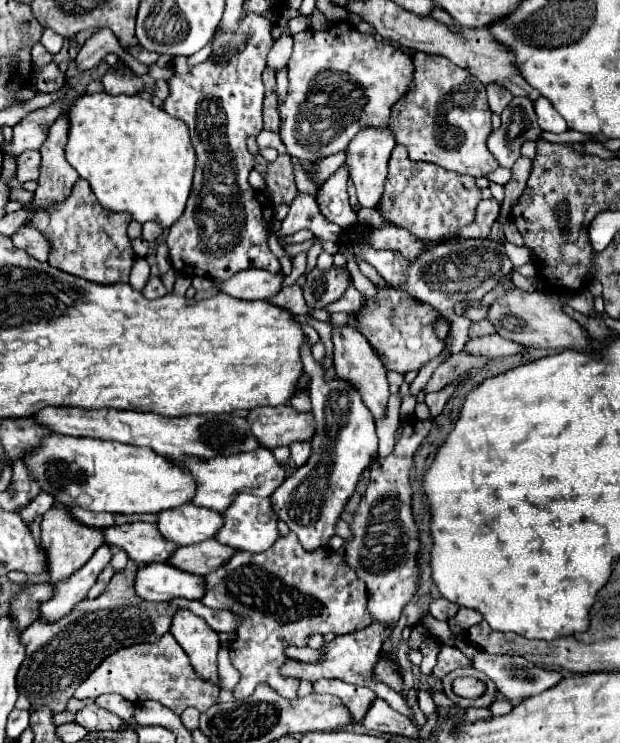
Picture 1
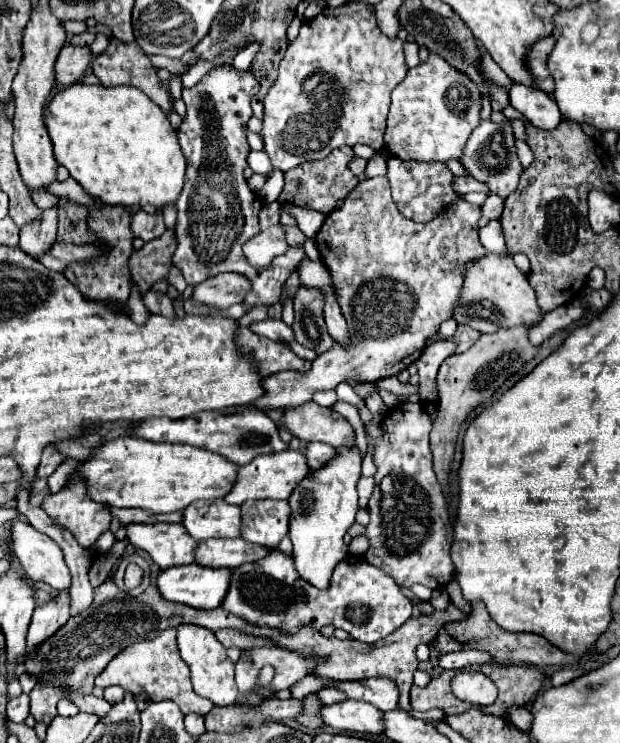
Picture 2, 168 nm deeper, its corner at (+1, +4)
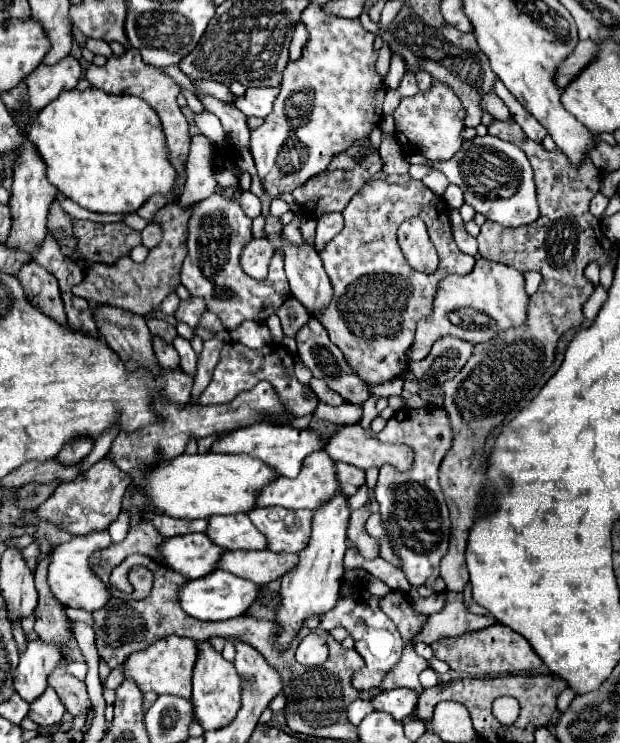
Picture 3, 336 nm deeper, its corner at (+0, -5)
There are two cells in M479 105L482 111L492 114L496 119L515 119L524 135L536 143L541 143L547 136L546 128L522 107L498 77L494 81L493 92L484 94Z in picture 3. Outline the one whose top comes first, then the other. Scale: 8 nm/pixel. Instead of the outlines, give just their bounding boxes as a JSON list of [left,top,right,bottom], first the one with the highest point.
[[493,77,547,143],[479,91,511,119]]

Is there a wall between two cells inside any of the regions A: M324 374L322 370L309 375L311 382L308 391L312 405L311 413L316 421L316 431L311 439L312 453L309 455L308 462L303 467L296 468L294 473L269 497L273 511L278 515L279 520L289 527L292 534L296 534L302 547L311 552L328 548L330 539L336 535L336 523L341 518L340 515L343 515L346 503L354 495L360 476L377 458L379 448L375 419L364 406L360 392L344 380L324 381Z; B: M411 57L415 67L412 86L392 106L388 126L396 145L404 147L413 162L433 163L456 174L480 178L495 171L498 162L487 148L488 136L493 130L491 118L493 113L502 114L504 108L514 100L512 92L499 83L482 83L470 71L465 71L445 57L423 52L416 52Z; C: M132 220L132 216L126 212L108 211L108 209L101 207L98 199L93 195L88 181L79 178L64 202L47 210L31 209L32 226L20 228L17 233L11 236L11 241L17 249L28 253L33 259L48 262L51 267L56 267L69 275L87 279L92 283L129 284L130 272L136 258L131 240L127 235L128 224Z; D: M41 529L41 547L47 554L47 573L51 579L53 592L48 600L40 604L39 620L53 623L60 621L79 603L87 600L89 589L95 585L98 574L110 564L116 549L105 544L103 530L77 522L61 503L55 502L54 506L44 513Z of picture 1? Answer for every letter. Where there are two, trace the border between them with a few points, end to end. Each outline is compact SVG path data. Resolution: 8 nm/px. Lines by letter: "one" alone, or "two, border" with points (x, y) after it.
A: one
B: two, border (485, 84), (486, 100), (493, 112)
C: two, border (32, 226), (48, 239), (50, 245), (48, 261)
D: two, border (104, 544), (67, 577), (51, 582)

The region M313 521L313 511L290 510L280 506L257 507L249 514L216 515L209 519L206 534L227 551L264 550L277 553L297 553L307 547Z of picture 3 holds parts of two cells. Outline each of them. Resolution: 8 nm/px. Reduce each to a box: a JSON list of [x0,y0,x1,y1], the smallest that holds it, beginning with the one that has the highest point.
[[248,506,312,553],[206,513,268,551]]

